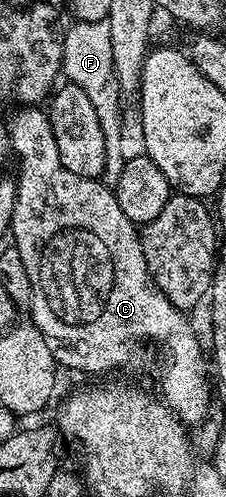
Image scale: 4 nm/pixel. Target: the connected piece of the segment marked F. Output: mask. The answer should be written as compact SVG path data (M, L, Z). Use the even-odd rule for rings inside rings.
M107 21L73 22L69 31L63 32L64 65L62 75L65 80L86 92L86 97L94 105L98 125L102 125L102 137L106 137L106 165L103 182L115 185L122 177L126 152L124 152L124 127L120 124L120 99L122 92L115 75L113 46L111 45L110 25Z

